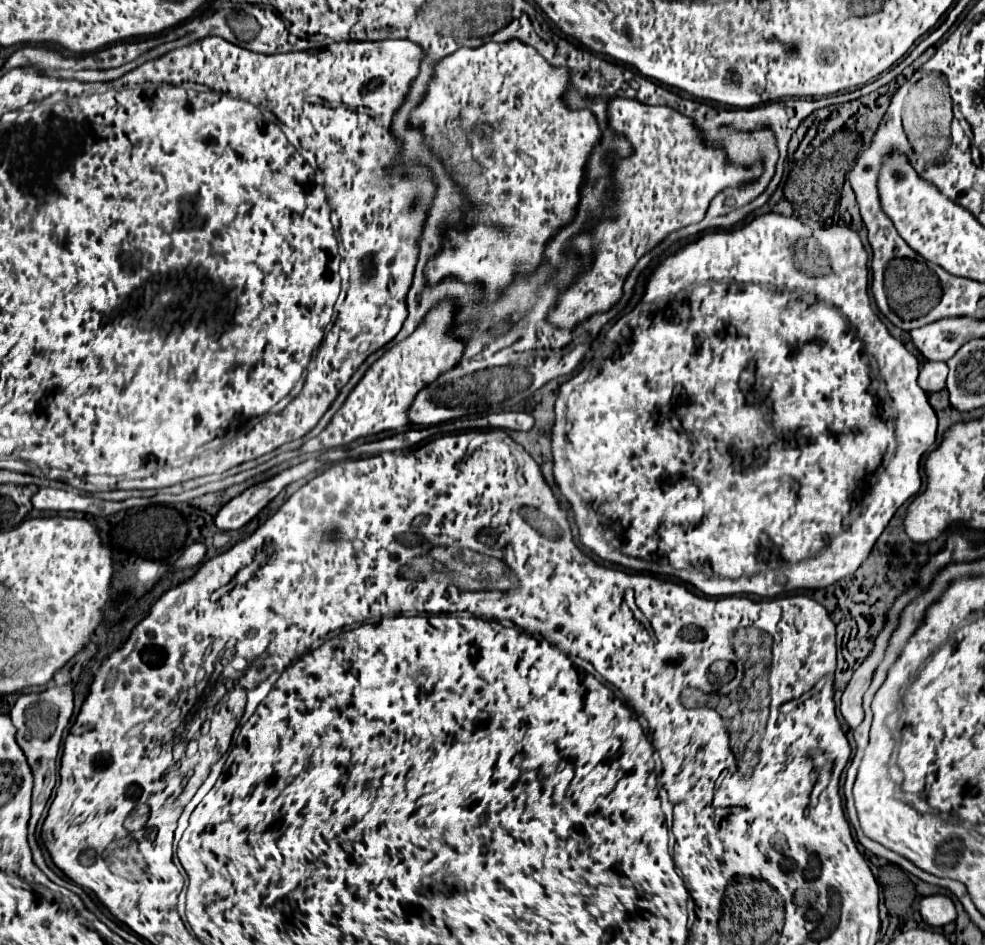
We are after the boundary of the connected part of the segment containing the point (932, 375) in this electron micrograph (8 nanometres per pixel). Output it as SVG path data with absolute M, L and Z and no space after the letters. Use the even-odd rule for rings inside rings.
M928 361L922 369L920 369L920 377L918 377L918 385L926 391L940 391L946 387L946 375L948 375L948 365L942 361Z

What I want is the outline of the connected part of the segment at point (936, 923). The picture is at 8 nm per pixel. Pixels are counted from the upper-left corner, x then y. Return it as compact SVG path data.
M944 895L924 897L920 901L920 915L922 921L930 927L944 927L946 923L952 923L956 919L954 903Z

